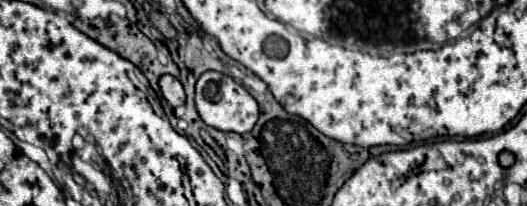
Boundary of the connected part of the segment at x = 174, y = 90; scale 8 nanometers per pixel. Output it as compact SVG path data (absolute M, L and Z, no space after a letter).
M163 74L159 78L159 86L161 86L161 92L163 92L163 98L173 106L183 106L185 104L185 92L183 92L183 86L177 78L169 76L169 74Z

